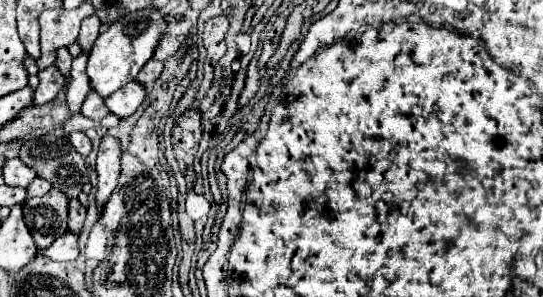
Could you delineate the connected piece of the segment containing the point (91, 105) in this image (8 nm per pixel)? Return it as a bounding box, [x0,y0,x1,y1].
[80,92,108,122]

